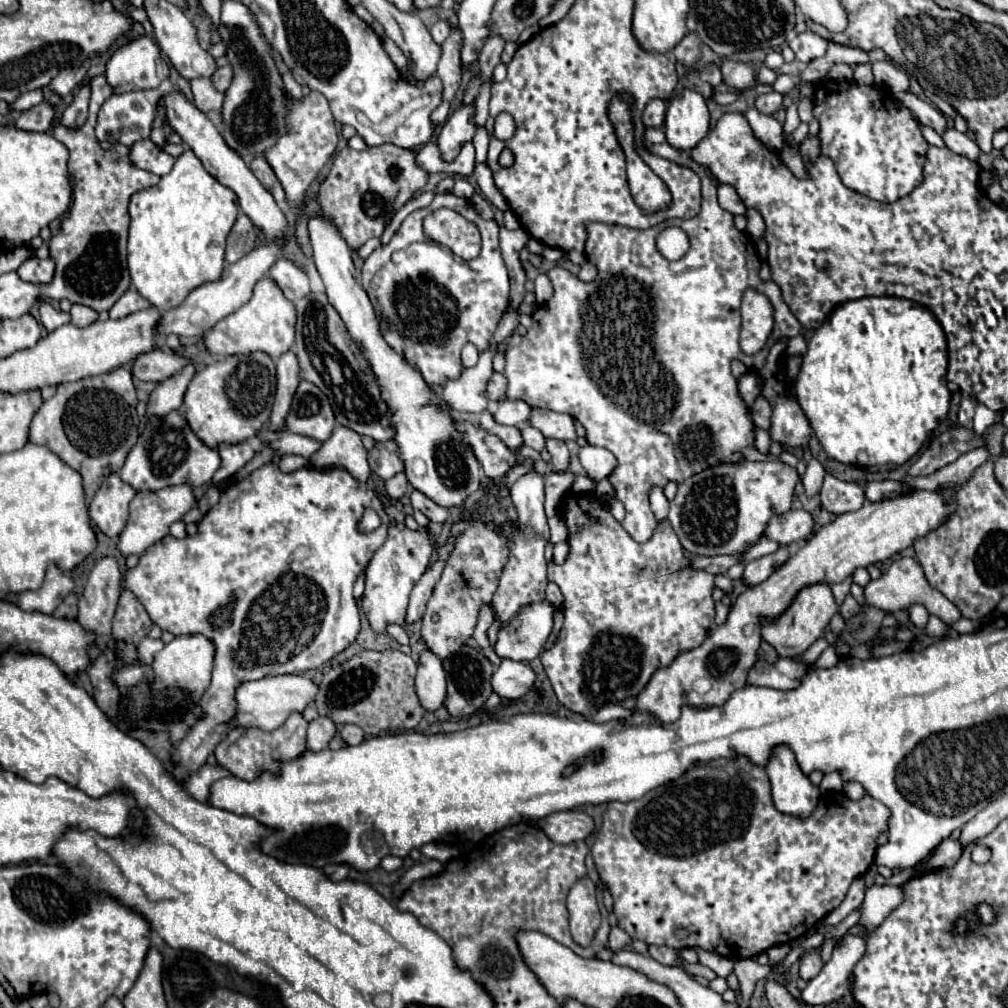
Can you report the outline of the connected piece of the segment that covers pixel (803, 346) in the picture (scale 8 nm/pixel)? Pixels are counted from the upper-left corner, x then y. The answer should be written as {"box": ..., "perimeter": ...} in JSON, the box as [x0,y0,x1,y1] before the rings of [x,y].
{"box":[785,337,807,357],"perimeter":[[[795,337],[787,343],[787,349],[785,349],[785,355],[789,357],[795,357],[795,355],[803,355],[803,351],[807,351],[807,343],[803,337]]]}

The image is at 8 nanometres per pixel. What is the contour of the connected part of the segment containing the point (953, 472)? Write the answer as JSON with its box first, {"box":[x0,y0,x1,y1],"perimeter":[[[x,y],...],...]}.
{"box":[903,447,991,491],"perimeter":[[[979,447],[975,451],[969,451],[967,455],[961,455],[955,463],[951,463],[931,475],[921,475],[921,477],[905,475],[903,479],[915,479],[913,487],[927,489],[927,491],[935,491],[939,487],[955,487],[955,485],[963,485],[971,477],[971,473],[979,465],[983,465],[987,459],[991,459],[989,451],[985,447]]]}

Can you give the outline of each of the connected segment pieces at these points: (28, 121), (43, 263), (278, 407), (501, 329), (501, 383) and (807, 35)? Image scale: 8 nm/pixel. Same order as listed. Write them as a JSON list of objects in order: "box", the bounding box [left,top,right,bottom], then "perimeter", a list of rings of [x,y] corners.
[{"box":[15,101,55,131],"perimeter":[[[41,101],[29,111],[23,111],[15,121],[15,127],[25,131],[49,131],[53,127],[55,107],[49,101]]]},{"box":[19,259,55,283],"perimeter":[[[27,259],[19,269],[19,277],[29,283],[49,283],[55,275],[55,261],[53,259]]]},{"box":[271,351,299,431],"perimeter":[[[287,351],[277,361],[277,395],[273,403],[271,413],[271,431],[283,427],[283,419],[287,417],[287,411],[291,407],[291,399],[295,395],[295,389],[299,385],[299,363],[297,355],[293,351]]]},{"box":[491,309,519,347],"perimeter":[[[507,309],[507,313],[511,313],[511,315],[505,315],[505,317],[501,319],[497,331],[495,331],[493,337],[491,337],[491,341],[495,341],[495,347],[497,347],[503,339],[507,339],[507,337],[515,331],[515,327],[519,325],[519,323],[517,323],[517,313],[515,313],[515,309]]]},{"box":[487,373,507,401],"perimeter":[[[493,373],[493,377],[489,379],[487,385],[487,393],[491,401],[501,401],[505,397],[505,389],[507,389],[507,379],[503,373]]]},{"box":[789,31,827,63],"perimeter":[[[805,31],[805,33],[799,33],[793,41],[789,41],[789,47],[793,49],[793,53],[797,55],[799,61],[809,63],[809,61],[825,55],[827,41],[813,31]]]}]

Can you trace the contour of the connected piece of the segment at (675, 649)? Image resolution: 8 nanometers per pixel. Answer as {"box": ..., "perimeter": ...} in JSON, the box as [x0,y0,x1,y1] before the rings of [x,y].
{"box":[541,493,715,717],"perimeter":[[[569,493],[569,499],[565,501],[565,523],[569,527],[567,541],[571,543],[571,555],[563,565],[549,563],[547,571],[549,581],[557,583],[565,597],[565,623],[555,637],[553,647],[541,653],[541,663],[557,699],[573,713],[591,717],[603,705],[637,697],[657,669],[671,665],[679,653],[695,649],[707,639],[715,619],[715,601],[711,599],[715,585],[713,575],[703,571],[695,571],[691,567],[671,571],[661,565],[689,563],[673,527],[667,521],[659,523],[655,535],[647,543],[637,543],[611,517],[609,509],[599,499]]]}

